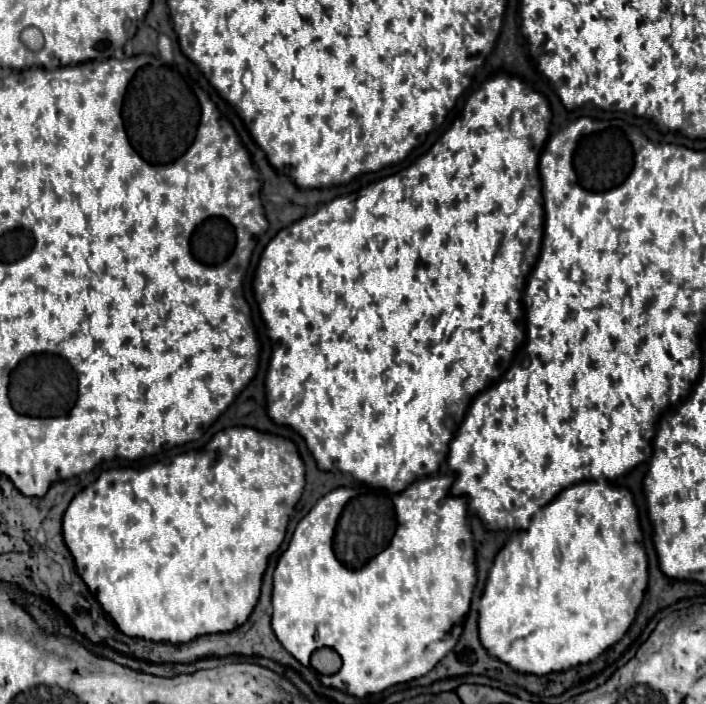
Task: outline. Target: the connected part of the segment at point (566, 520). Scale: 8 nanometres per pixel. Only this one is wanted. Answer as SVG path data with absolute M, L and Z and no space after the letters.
M581 482L575 484L567 490L563 490L553 502L549 502L545 508L541 508L541 512L537 512L537 516L533 516L529 528L525 532L513 532L513 536L509 538L509 542L501 548L501 552L497 554L493 568L489 572L483 596L479 600L479 640L483 644L483 648L487 650L487 654L491 658L497 658L501 662L505 662L507 666L511 666L515 672L521 674L535 674L535 676L545 676L551 672L565 672L573 666L579 664L587 664L591 660L595 660L599 654L603 654L607 648L611 648L613 644L617 644L623 634L629 630L639 604L642 604L643 597L648 586L647 558L641 546L641 530L637 524L637 508L633 504L633 496L629 490L625 488L617 488L611 482Z

